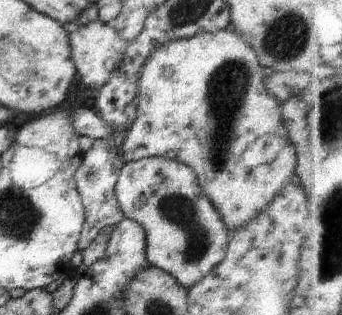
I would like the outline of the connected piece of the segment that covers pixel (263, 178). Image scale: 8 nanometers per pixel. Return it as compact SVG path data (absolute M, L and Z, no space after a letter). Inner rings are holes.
M232 26L214 33L198 33L190 39L174 39L160 45L144 61L144 66L140 67L136 120L120 148L124 162L159 156L188 165L194 171L201 191L208 195L229 232L244 227L258 213L267 209L272 199L284 189L284 185L296 176L297 153L283 125L283 102L268 93L267 77L263 70L256 51ZM260 135L279 136L287 145L270 165L250 171L242 165L242 151Z

